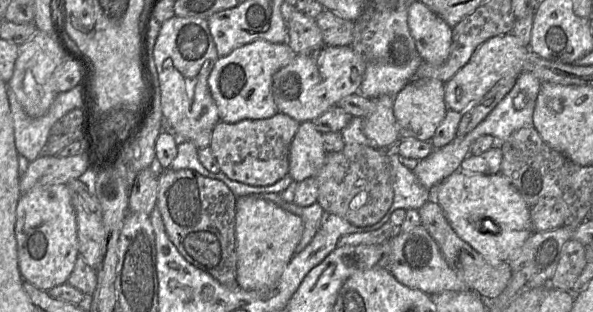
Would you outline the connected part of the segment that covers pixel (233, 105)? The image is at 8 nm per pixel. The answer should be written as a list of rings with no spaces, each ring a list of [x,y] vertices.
[[[256,40],[236,48],[226,57],[219,57],[208,77],[208,86],[220,121],[237,123],[244,119],[266,119],[278,113],[272,94],[273,76],[296,56],[288,44]]]

